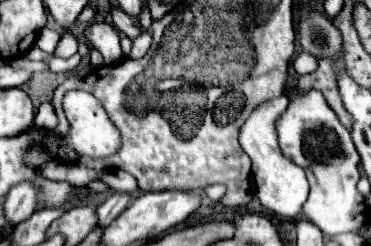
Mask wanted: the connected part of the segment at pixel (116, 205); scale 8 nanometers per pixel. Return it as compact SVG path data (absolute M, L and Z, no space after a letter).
M111 194L97 208L97 220L99 220L99 226L97 228L109 226L111 220L115 220L123 212L123 208L127 208L127 204L131 204L131 196L129 194Z

